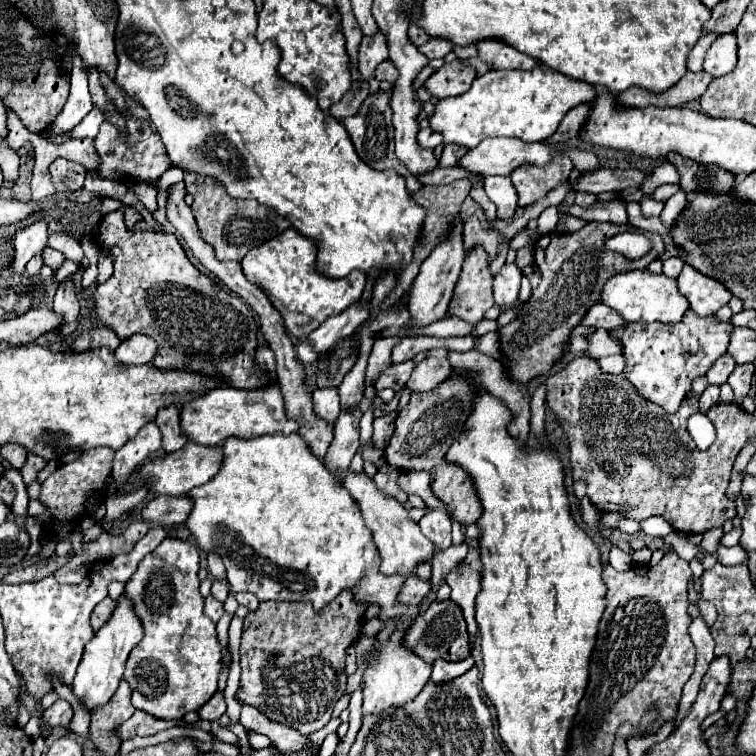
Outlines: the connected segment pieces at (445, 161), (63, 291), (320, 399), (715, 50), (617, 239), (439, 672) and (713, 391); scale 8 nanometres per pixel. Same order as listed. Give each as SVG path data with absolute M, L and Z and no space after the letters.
M447 144L445 150L443 150L443 156L439 158L439 166L455 166L457 160L467 152L465 146L459 146L459 144Z
M73 276L65 278L59 288L57 294L53 298L53 310L63 314L65 322L73 322L79 316L79 300L75 294L75 284L73 284Z
M317 388L313 402L315 402L315 414L319 414L319 418L323 418L329 424L337 422L337 416L341 412L337 388L325 388L325 390Z
M723 34L723 38L715 38L711 48L705 54L703 70L713 78L725 76L737 64L737 42L733 34Z
M623 232L619 236L613 236L607 240L607 248L611 250L625 250L625 252L635 252L635 250L651 250L651 240L643 234L637 232Z
M473 656L465 658L465 660L457 660L457 662L449 662L449 660L435 660L433 662L433 674L431 674L431 680L441 684L441 682L447 682L447 680L453 680L461 674L465 674L471 666L473 666Z
M707 386L705 392L699 396L699 406L703 412L707 412L713 404L719 400L719 386Z

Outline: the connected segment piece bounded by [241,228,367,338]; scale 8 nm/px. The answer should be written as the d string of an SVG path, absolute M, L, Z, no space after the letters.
M289 228L283 234L275 236L271 242L249 250L247 256L241 260L247 280L257 284L267 294L271 304L281 312L291 338L305 338L315 328L319 328L329 316L341 314L347 306L361 298L367 282L367 276L359 270L339 280L327 278L317 272L315 256L317 242L305 238L295 228Z

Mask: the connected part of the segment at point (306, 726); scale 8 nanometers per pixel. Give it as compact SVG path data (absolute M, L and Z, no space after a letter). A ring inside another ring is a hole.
M343 590L323 610L315 612L311 604L303 602L261 602L257 612L249 612L243 624L239 664L241 664L241 688L235 698L263 712L269 720L291 726L301 734L313 734L323 728L333 714L333 706L345 694L345 650L359 636L359 620L365 614L365 606L359 606L349 590Z

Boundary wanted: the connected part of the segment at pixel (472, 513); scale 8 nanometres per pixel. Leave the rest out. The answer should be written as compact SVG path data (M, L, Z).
M455 374L447 378L441 386L429 390L429 392L413 392L409 404L397 414L395 418L395 432L385 448L385 458L391 466L399 470L427 470L433 480L433 492L439 500L443 500L451 508L453 520L467 526L481 518L483 508L481 500L475 492L475 484L469 474L465 474L463 468L453 466L445 460L447 450L457 440L459 432L465 428L467 418L473 412L475 402L475 384L465 380L463 374Z

